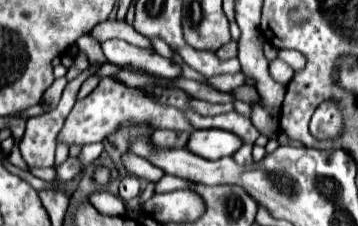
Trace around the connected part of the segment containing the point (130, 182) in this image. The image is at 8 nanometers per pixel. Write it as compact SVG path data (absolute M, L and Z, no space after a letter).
M126 177L122 183L120 183L120 197L122 199L132 199L132 197L138 197L140 191L134 191L134 177Z

